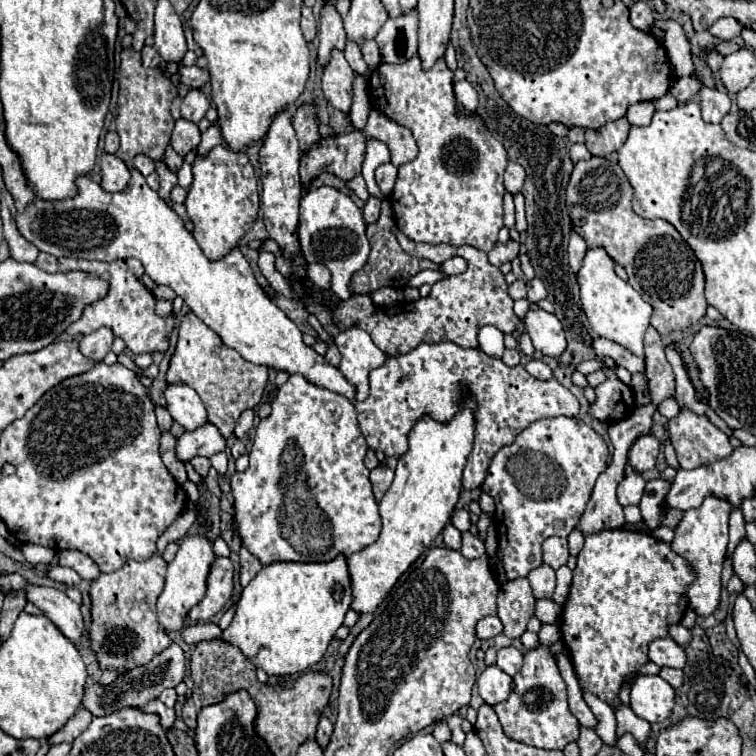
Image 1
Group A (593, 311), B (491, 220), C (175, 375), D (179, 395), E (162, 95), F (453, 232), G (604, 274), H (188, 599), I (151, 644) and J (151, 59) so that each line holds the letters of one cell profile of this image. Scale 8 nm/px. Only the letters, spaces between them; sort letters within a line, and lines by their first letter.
A G
B F
C
D
E
H
I
J

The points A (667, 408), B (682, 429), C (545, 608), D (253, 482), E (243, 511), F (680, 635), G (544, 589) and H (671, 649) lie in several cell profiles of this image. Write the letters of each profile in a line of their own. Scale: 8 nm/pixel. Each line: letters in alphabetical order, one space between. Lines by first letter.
A
B
C
D E
F
G
H

